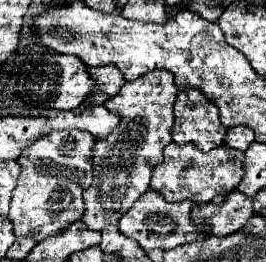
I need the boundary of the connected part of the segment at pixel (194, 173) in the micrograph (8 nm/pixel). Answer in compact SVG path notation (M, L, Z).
M172 142L168 144L168 148L164 148L162 164L158 164L152 172L150 190L160 192L168 202L192 200L196 204L208 204L216 194L228 194L236 188L236 184L240 184L240 178L244 174L242 158L244 152L224 144L212 148L208 154L202 154L194 144L179 146Z

